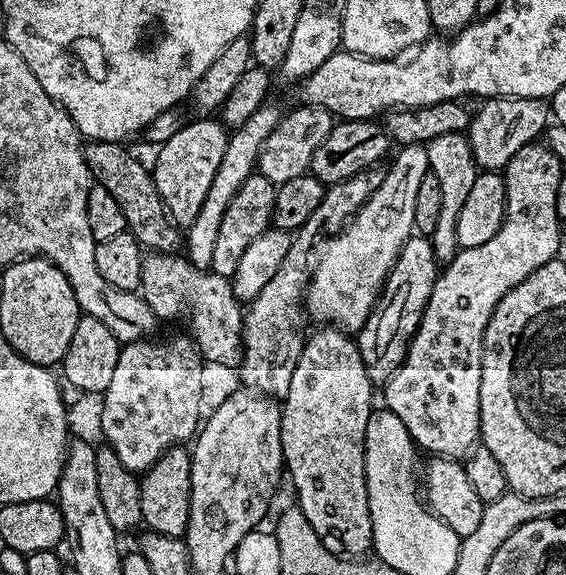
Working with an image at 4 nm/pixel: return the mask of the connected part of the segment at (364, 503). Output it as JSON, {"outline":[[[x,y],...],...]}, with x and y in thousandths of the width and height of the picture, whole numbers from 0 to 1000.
{"outline":[[[562,570],[549,588],[546,583],[539,590],[530,626],[523,626],[523,647],[516,647],[516,668],[509,668],[509,682],[495,699],[498,800],[504,823],[511,837],[512,831],[519,837],[519,852],[527,857],[523,878],[534,885],[544,911],[558,918],[558,925],[571,939],[592,936],[606,950],[602,955],[618,967],[645,965],[661,948],[643,821],[647,746],[657,718],[654,677],[657,666],[643,640],[643,626],[633,610],[631,593],[613,576]]]}

